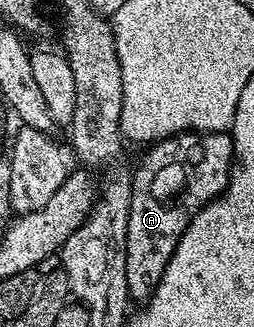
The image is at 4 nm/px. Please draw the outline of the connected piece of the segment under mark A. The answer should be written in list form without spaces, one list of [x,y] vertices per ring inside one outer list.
[[[179,132],[154,141],[131,176],[125,278],[132,301],[145,302],[161,282],[181,234],[210,200],[223,194],[231,177],[235,147],[227,132]]]

